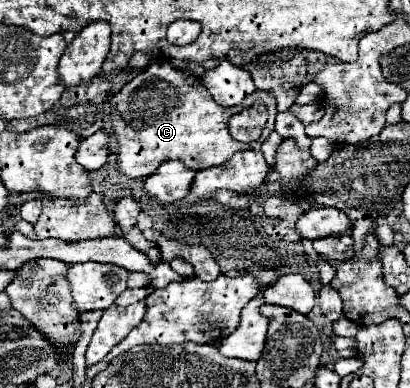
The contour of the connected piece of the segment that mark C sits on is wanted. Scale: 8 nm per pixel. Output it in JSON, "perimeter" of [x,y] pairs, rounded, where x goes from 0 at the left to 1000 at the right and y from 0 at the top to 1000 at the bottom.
{"perimeter":[[[376,160],[268,258],[268,325],[288,361],[288,438],[317,459],[351,459],[380,443],[380,433],[405,412],[439,412],[468,438],[498,438],[546,423],[571,402],[571,392],[634,387],[639,366],[649,366],[668,335],[673,299],[673,253],[654,237],[644,237],[639,253],[654,263],[659,294],[644,351],[629,366],[590,371],[561,351],[556,304],[571,289],[585,289],[595,268],[541,278],[517,258],[517,242],[478,196],[420,175],[410,160]]]}

